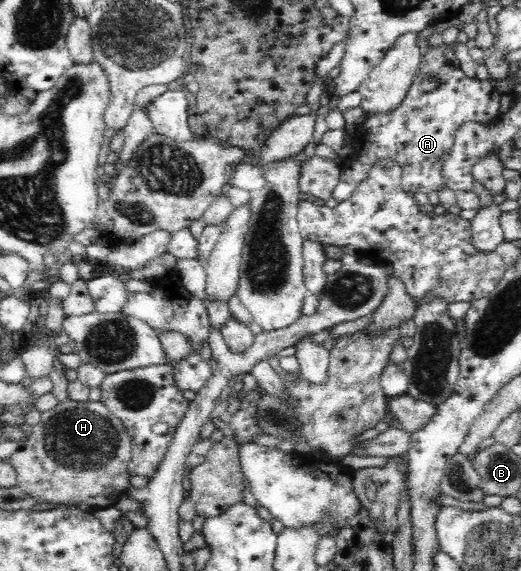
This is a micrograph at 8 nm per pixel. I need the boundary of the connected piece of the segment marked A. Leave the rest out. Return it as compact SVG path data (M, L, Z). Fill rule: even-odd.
M432 47L421 59L421 65L413 84L409 88L405 98L401 104L395 108L394 111L387 114L372 114L366 117L361 126L358 126L353 133L356 147L354 153L340 162L341 174L339 182L333 189L332 196L338 203L347 200L356 186L367 178L368 172L371 167L379 160L395 159L402 168L402 189L410 194L415 192L437 193L441 188L445 188L445 177L441 173L441 168L449 159L450 153L454 146L454 139L456 136L457 128L461 124L467 122L483 123L488 120L493 121L499 118L499 100L502 96L501 93L493 87L489 80L479 80L478 78L469 78L463 70L461 70L458 63L447 61L443 56L444 48ZM427 76L437 80L435 90L431 92L422 91L423 80Z

